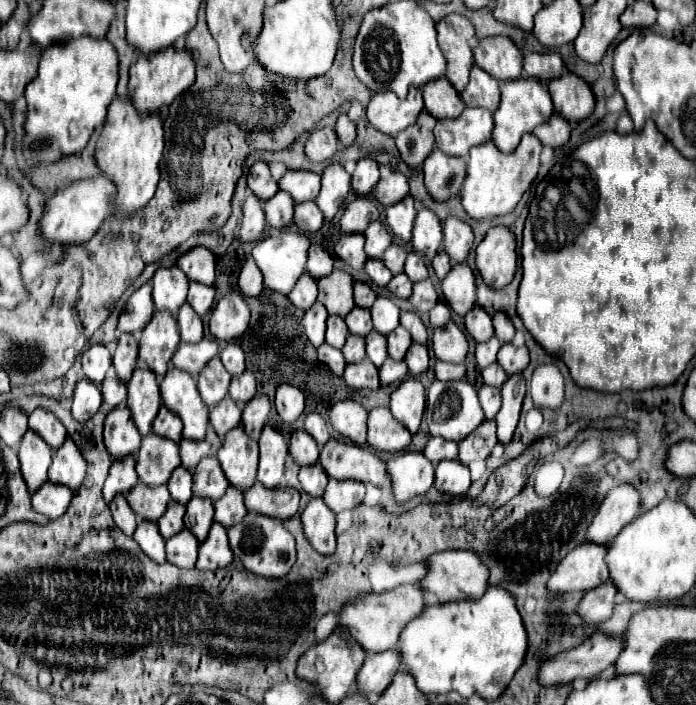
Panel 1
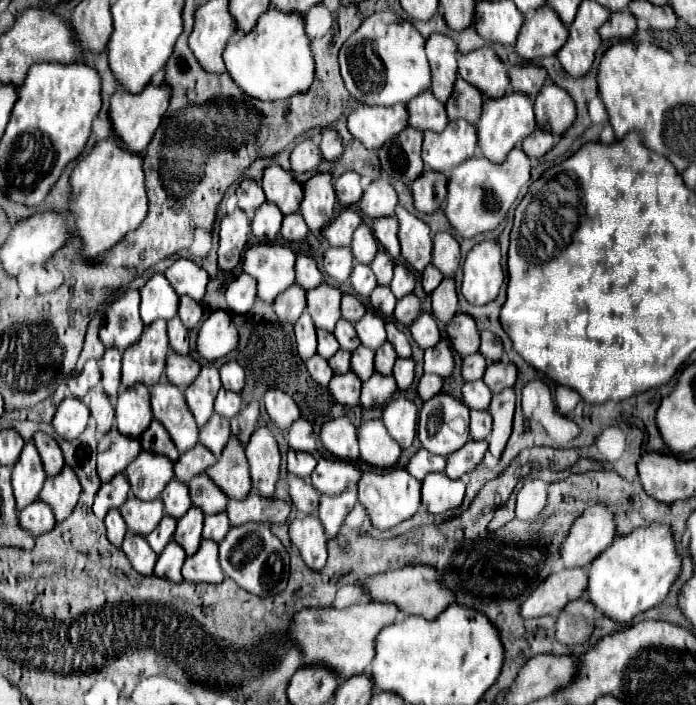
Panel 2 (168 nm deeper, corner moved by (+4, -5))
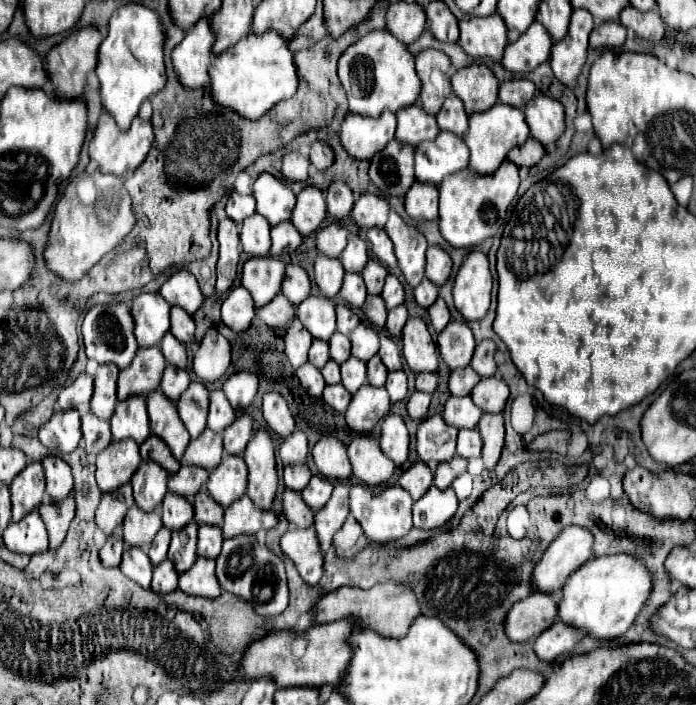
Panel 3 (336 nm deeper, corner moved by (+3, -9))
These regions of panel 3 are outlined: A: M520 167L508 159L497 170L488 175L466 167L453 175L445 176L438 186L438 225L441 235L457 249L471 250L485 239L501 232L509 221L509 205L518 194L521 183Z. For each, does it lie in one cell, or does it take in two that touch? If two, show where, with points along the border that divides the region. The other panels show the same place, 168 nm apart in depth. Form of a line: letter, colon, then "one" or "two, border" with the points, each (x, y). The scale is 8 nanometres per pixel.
A: one

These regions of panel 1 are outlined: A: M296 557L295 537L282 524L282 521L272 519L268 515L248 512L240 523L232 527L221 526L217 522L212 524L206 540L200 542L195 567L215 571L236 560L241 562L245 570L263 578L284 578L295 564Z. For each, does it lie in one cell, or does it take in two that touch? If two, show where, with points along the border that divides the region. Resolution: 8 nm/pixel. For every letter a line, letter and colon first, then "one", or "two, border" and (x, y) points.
A: two, border (227, 528), (228, 545), (231, 548), (233, 559)

